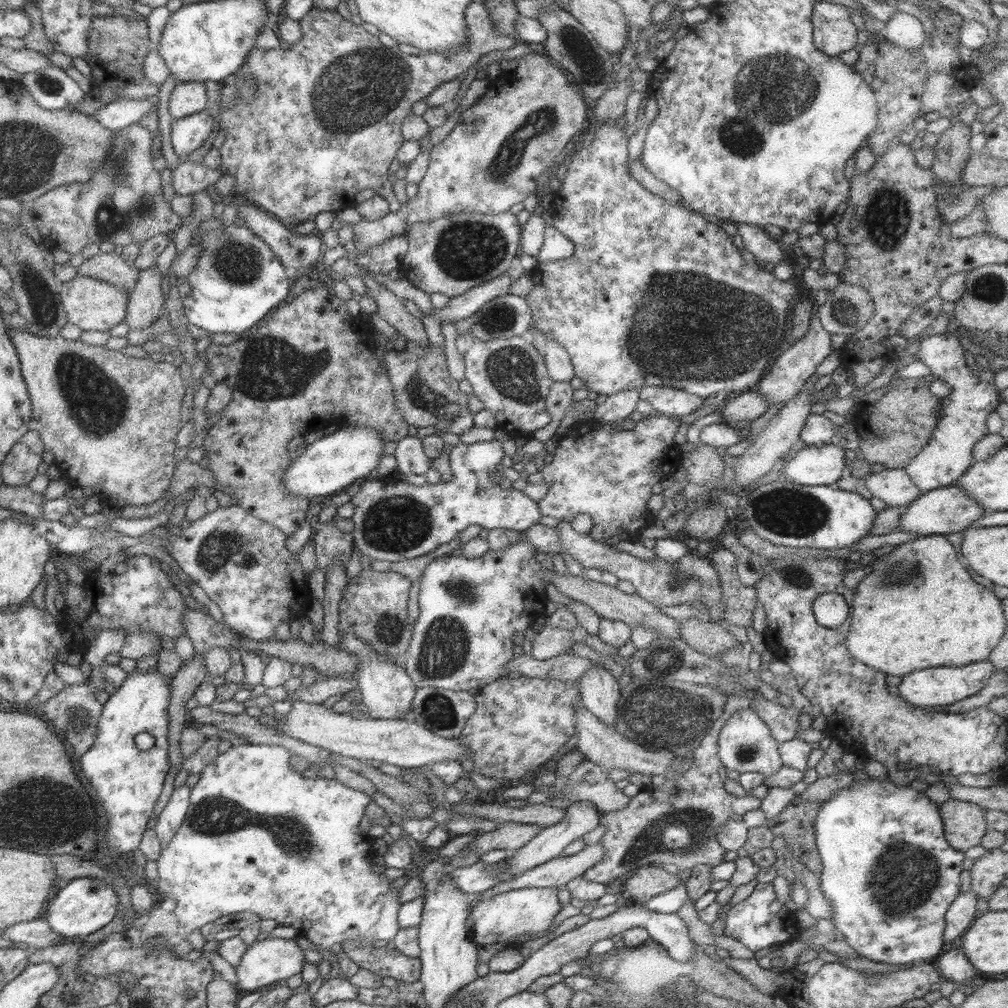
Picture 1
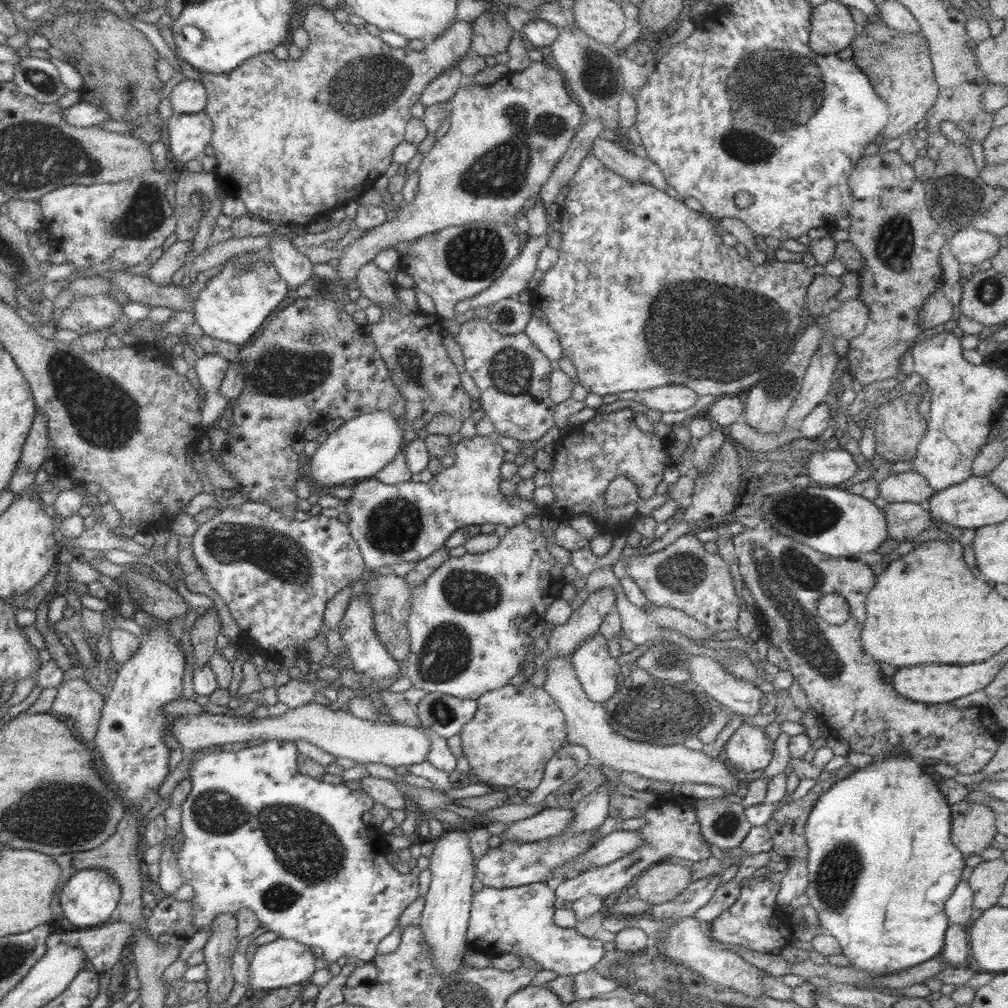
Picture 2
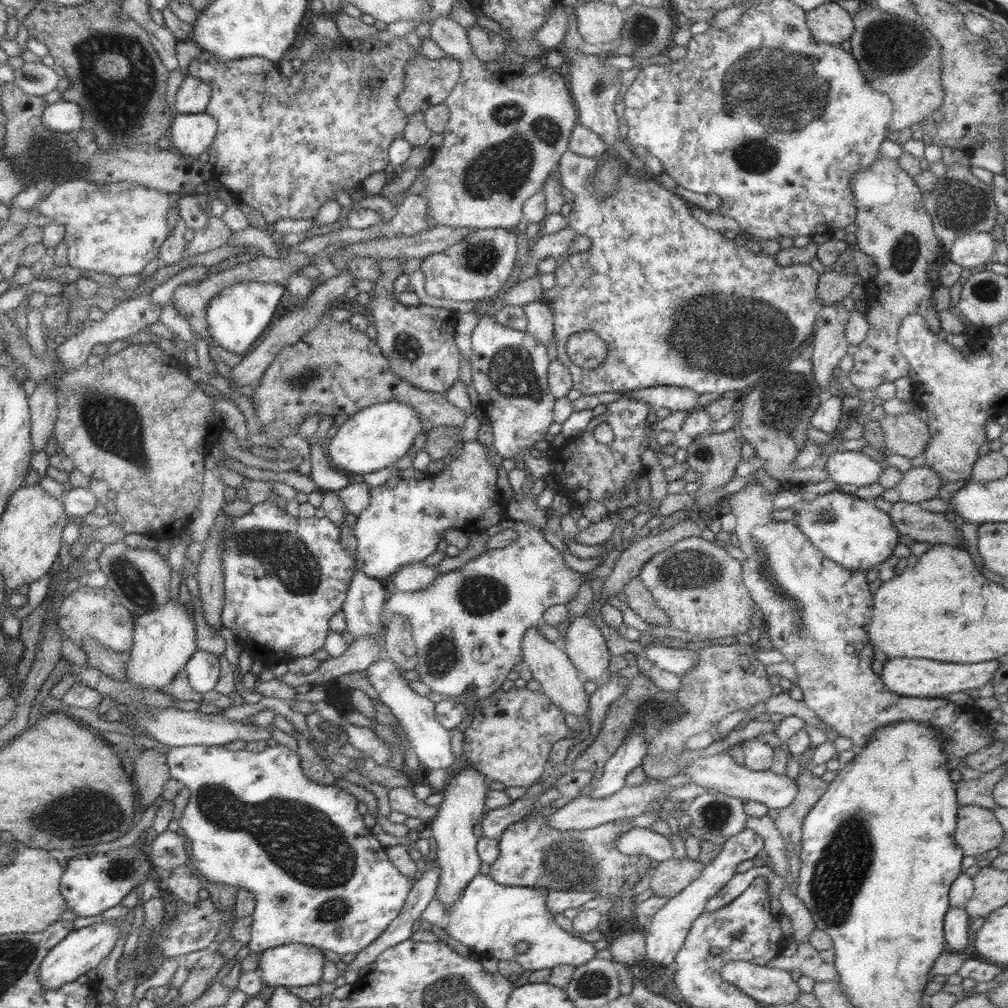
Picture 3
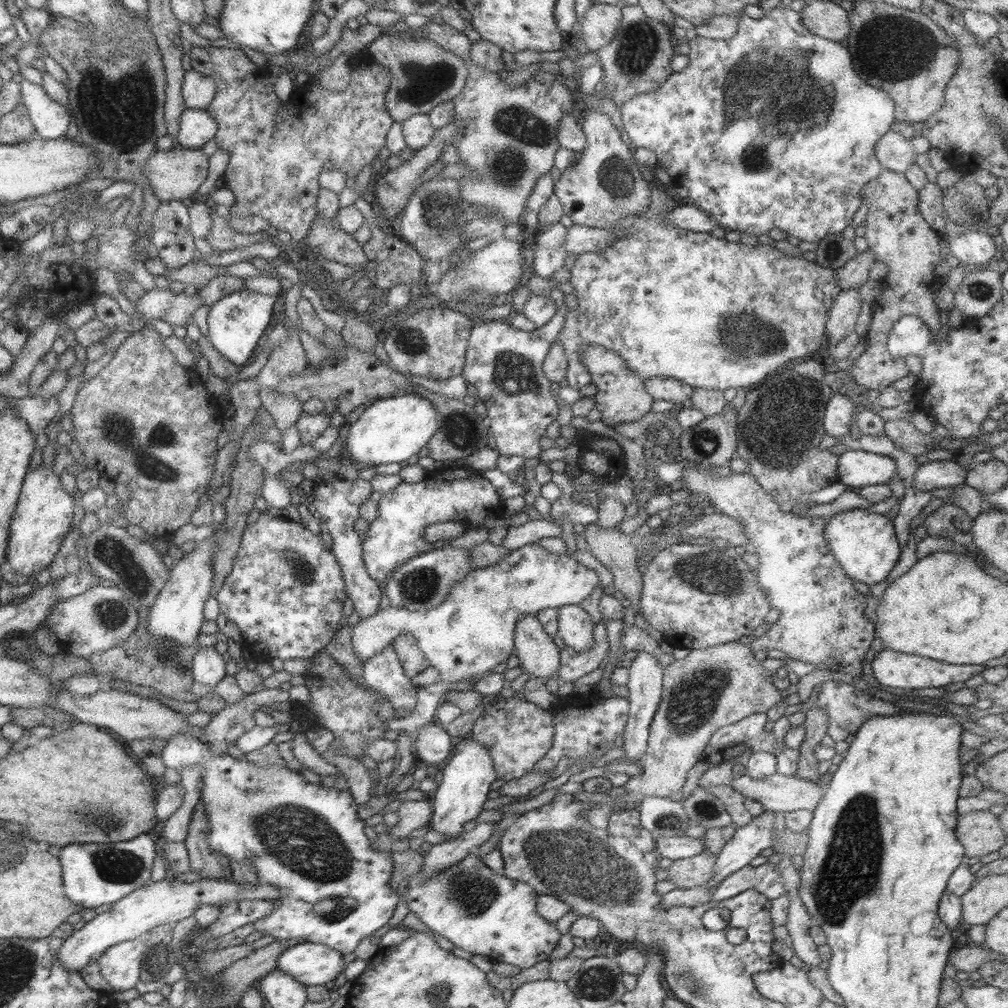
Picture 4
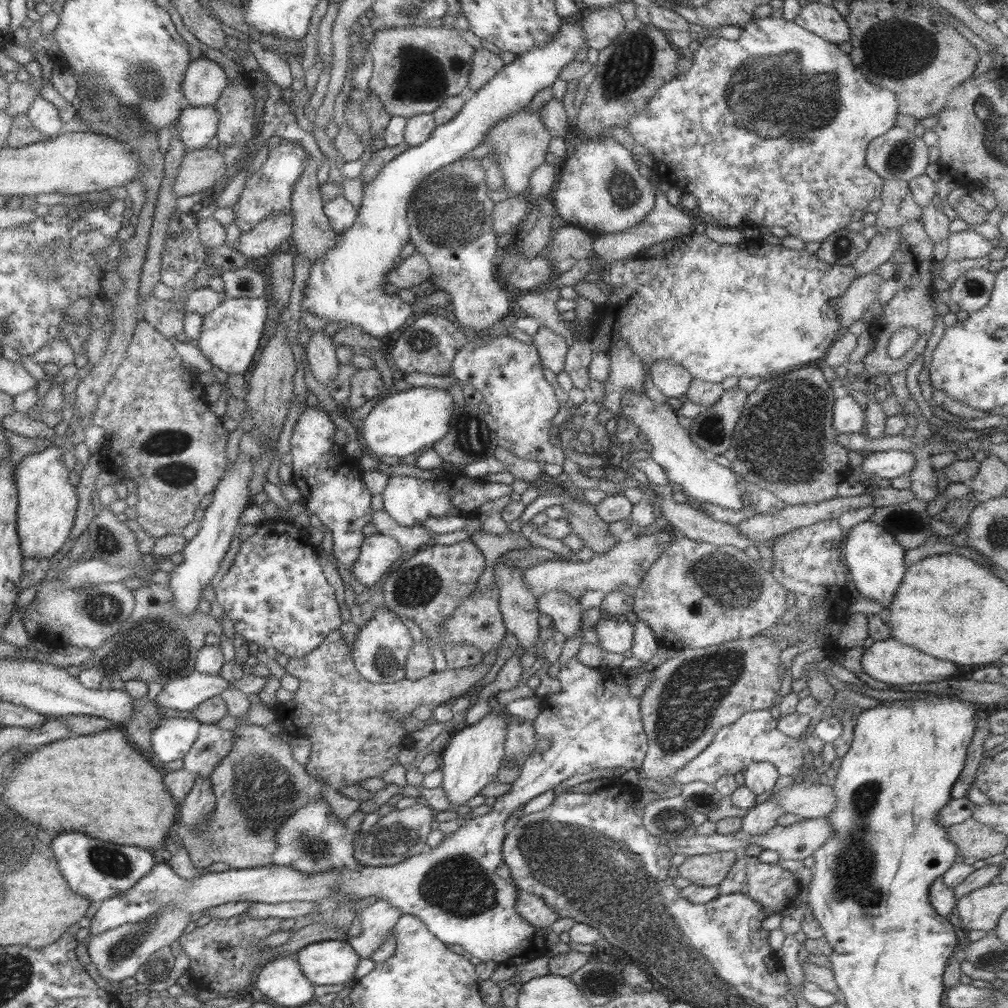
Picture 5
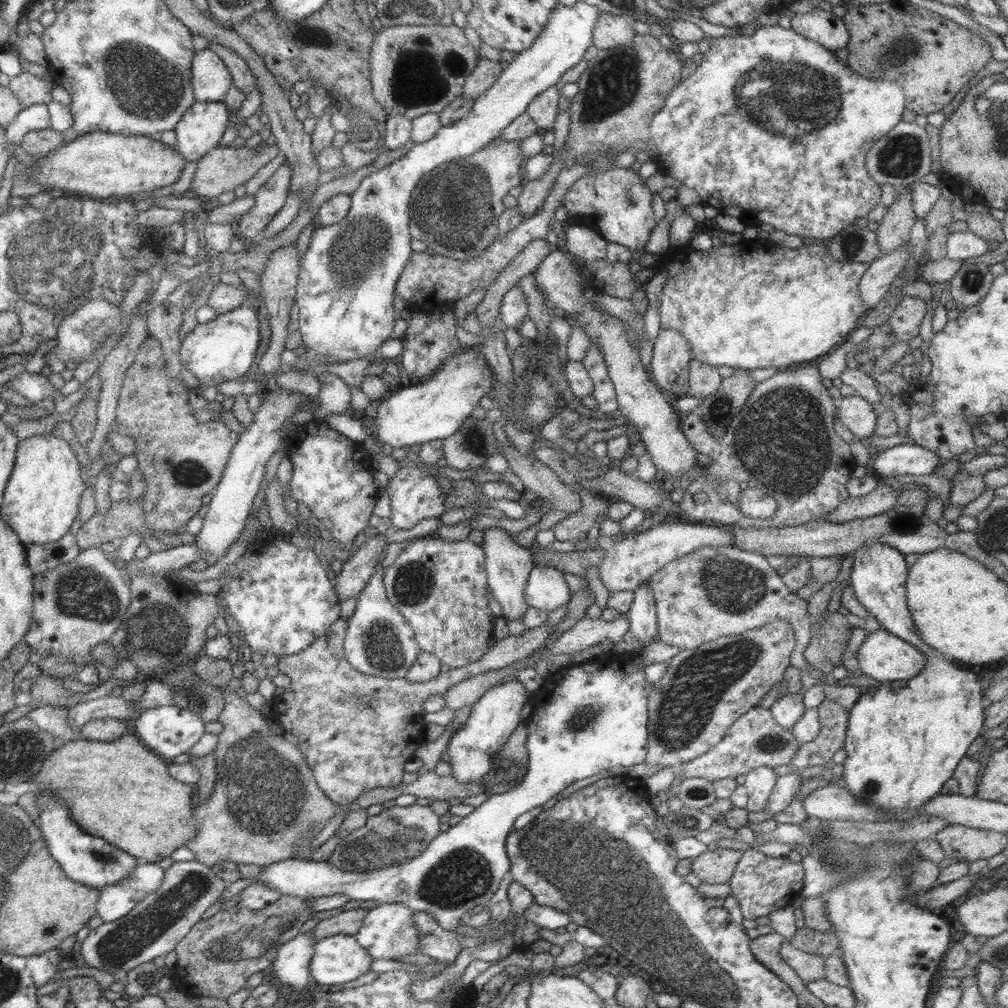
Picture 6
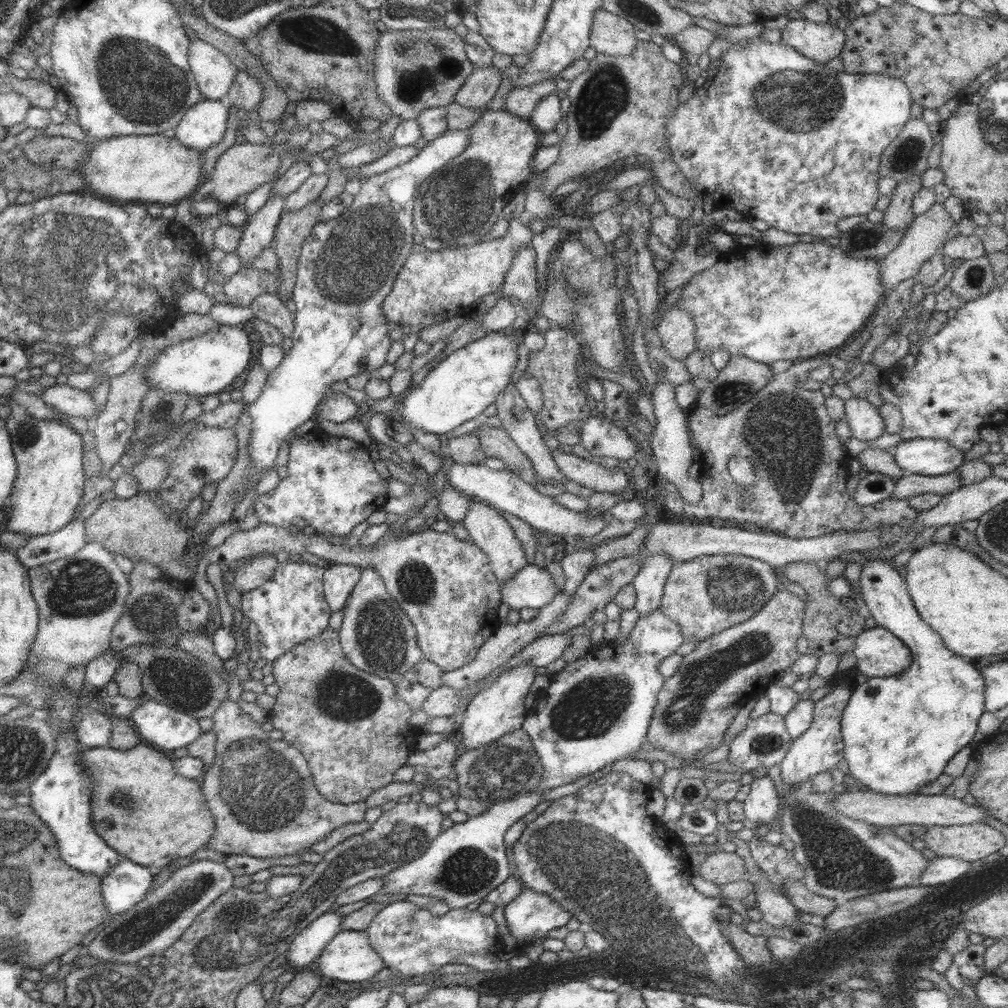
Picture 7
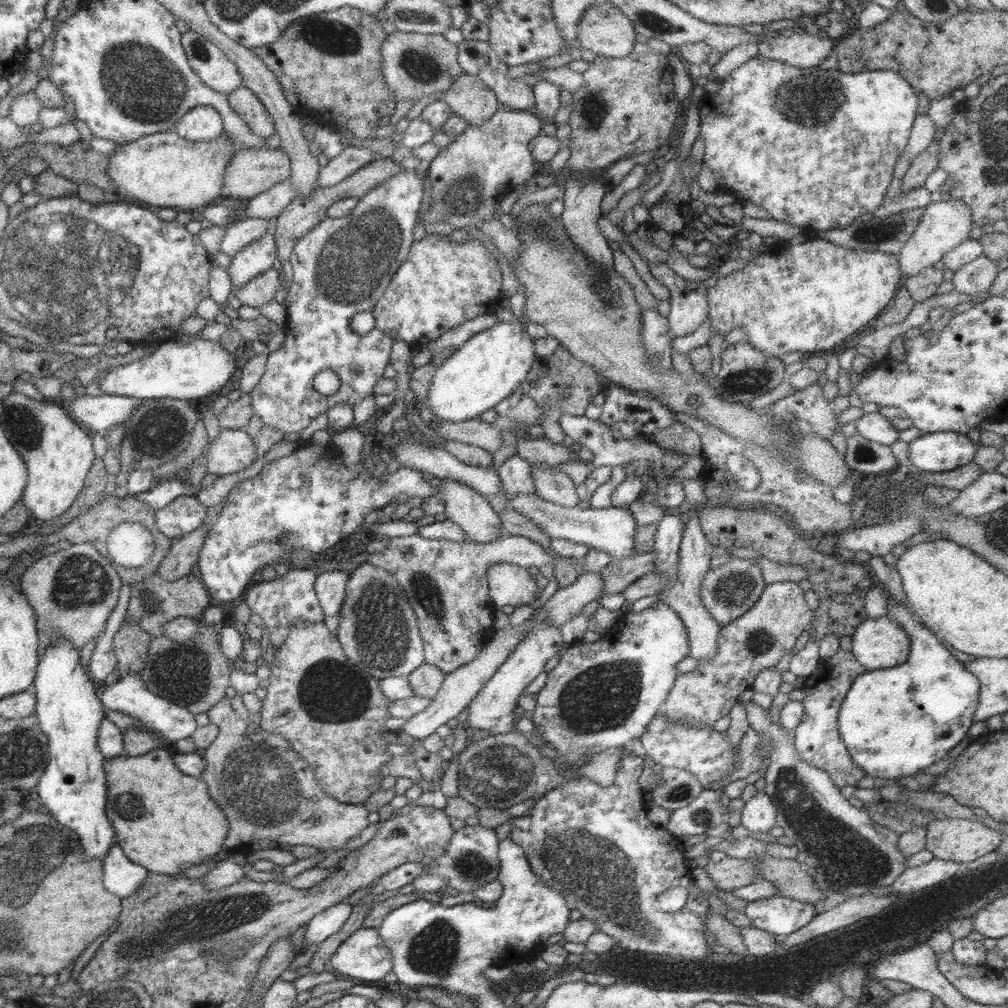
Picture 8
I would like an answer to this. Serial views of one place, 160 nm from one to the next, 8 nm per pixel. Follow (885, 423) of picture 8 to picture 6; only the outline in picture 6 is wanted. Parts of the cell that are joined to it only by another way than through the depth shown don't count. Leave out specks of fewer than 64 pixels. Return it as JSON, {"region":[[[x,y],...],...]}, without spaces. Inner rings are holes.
{"region":[[[852,395],[837,402],[837,418],[857,439],[866,443],[874,434],[877,415],[867,400]]]}

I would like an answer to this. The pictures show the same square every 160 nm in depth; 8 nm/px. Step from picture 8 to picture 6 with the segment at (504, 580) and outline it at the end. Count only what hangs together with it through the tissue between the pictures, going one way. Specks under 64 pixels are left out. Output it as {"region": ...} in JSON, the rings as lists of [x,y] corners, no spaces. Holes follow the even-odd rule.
{"region":[[[533,565],[523,587],[525,604],[547,612],[566,603],[571,594],[563,572],[545,565]]]}

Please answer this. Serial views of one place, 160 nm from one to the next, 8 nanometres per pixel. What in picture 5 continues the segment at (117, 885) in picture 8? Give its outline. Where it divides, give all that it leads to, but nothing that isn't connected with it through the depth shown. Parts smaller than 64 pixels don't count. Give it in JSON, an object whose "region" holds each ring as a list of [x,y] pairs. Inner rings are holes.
{"region":[[[575,656],[560,666],[556,679],[560,682],[560,690],[540,697],[541,711],[530,722],[536,738],[548,740],[549,746],[545,750],[535,749],[524,758],[524,762],[519,766],[518,777],[510,783],[510,790],[496,797],[488,813],[466,817],[466,820],[458,825],[457,830],[445,835],[435,848],[422,849],[420,854],[411,856],[394,866],[364,866],[359,870],[327,870],[323,874],[311,874],[311,876],[303,876],[287,865],[271,864],[243,870],[227,868],[225,872],[202,873],[193,881],[185,881],[177,877],[177,874],[173,873],[166,863],[155,864],[151,872],[139,878],[129,890],[101,901],[99,910],[90,921],[87,939],[95,933],[111,930],[121,924],[143,924],[143,920],[153,920],[153,916],[159,914],[159,908],[165,908],[165,906],[189,912],[191,915],[224,902],[255,901],[263,902],[263,904],[279,904],[289,901],[318,901],[321,903],[323,897],[339,894],[339,897],[345,900],[375,897],[375,899],[386,901],[402,914],[419,918],[428,932],[441,942],[458,944],[465,954],[479,958],[480,962],[488,960],[491,964],[521,966],[534,958],[545,956],[543,928],[535,928],[525,923],[515,913],[517,888],[511,884],[510,880],[503,881],[495,874],[497,866],[502,862],[501,844],[508,831],[510,814],[533,797],[543,794],[546,790],[552,790],[563,780],[571,778],[573,774],[587,774],[593,770],[601,770],[601,768],[636,769],[641,766],[648,749],[646,734],[642,729],[640,719],[639,699],[629,695],[628,686],[617,684],[617,682],[613,684],[607,672],[601,670],[597,674],[595,668],[583,666]]]}

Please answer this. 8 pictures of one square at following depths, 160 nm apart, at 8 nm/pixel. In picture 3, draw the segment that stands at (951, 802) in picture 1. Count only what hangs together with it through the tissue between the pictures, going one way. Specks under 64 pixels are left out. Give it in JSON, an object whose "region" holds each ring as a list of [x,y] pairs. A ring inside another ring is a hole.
{"region":[[[959,805],[954,839],[962,854],[977,858],[996,848],[1004,835],[992,809],[982,805]]]}

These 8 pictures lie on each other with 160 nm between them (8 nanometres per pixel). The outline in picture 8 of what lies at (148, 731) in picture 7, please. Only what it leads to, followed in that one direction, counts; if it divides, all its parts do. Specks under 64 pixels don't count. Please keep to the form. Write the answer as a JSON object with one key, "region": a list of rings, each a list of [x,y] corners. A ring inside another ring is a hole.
{"region":[[[127,673],[109,684],[101,692],[100,703],[105,710],[116,710],[137,717],[144,730],[158,734],[165,742],[175,743],[176,740],[187,738],[196,729],[194,715],[185,707],[169,702],[153,694],[142,682],[139,673]]]}

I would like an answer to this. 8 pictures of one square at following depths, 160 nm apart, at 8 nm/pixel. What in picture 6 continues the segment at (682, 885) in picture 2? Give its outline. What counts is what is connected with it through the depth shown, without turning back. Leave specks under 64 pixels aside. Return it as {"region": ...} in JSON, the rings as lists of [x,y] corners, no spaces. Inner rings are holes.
{"region":[[[717,848],[713,851],[705,851],[693,858],[690,864],[690,872],[705,884],[727,883],[733,875],[735,866],[741,859],[739,850]]]}

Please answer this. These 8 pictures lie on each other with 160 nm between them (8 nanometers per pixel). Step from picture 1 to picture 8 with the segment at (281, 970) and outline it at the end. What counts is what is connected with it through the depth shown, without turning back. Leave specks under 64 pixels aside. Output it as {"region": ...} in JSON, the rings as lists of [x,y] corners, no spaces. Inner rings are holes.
{"region":[[[359,928],[349,935],[329,959],[334,972],[360,981],[381,981],[392,971],[392,954],[375,928]]]}

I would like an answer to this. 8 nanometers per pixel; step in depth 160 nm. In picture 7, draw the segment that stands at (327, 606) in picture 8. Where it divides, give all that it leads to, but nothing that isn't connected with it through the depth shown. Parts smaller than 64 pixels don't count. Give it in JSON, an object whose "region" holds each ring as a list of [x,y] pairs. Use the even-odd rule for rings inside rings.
{"region":[[[329,564],[322,574],[323,598],[331,611],[342,610],[362,569],[352,564]]]}

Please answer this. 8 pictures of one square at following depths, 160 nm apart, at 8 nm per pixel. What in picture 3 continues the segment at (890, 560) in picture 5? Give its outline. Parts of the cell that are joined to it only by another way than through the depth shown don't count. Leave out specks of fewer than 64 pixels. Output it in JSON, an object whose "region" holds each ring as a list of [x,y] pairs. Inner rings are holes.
{"region":[[[835,488],[833,491],[817,495],[816,498],[806,498],[794,508],[795,515],[791,522],[795,523],[797,530],[801,531],[815,548],[818,548],[829,560],[851,571],[861,570],[866,572],[869,568],[875,568],[892,554],[897,542],[898,530],[893,526],[892,520],[885,512],[875,508],[870,500],[865,500],[846,494]]]}

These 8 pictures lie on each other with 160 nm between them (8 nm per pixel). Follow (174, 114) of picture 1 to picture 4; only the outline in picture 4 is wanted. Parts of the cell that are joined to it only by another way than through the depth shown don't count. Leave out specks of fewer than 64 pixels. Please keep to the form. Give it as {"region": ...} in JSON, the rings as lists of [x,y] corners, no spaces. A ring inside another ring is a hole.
{"region":[[[196,70],[184,71],[181,94],[185,109],[205,109],[216,91],[214,80]]]}

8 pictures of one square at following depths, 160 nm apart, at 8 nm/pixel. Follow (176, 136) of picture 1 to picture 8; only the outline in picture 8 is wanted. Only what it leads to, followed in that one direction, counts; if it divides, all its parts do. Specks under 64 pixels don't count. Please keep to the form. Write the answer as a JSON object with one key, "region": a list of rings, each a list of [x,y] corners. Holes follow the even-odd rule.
{"region":[[[196,106],[183,114],[174,131],[188,141],[208,141],[223,132],[222,120],[212,106]]]}

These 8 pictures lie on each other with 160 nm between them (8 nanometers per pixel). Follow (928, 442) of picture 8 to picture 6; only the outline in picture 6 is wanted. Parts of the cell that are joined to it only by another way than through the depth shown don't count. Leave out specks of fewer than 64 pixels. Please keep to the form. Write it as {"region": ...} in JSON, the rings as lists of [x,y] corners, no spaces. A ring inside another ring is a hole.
{"region":[[[897,444],[893,448],[877,451],[873,469],[879,476],[894,474],[933,474],[941,460],[931,450],[917,444]]]}

